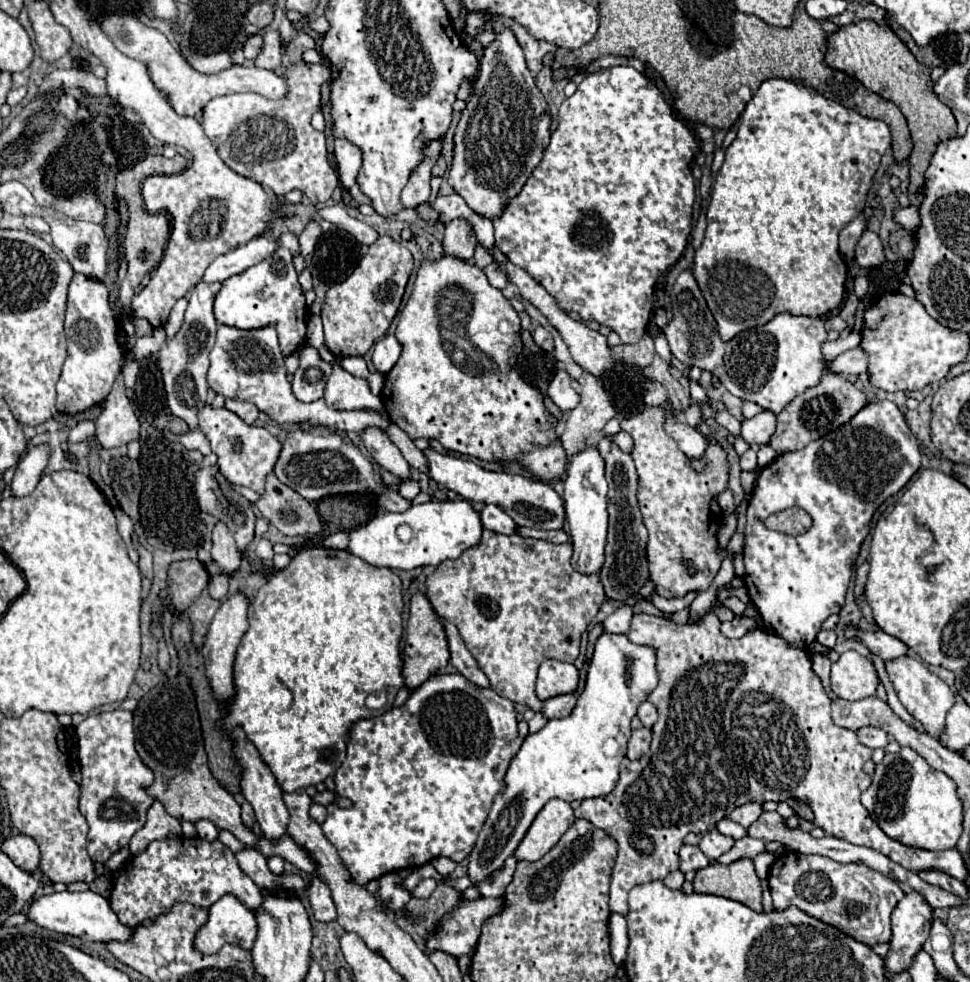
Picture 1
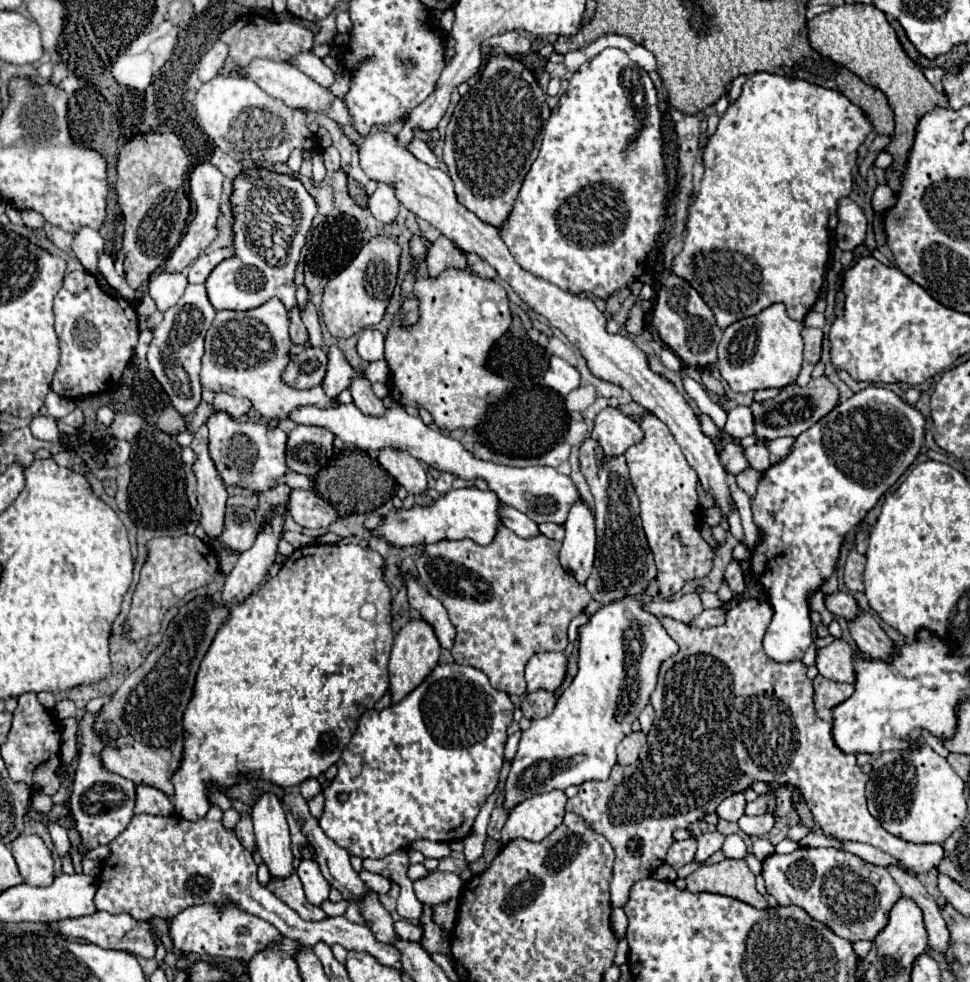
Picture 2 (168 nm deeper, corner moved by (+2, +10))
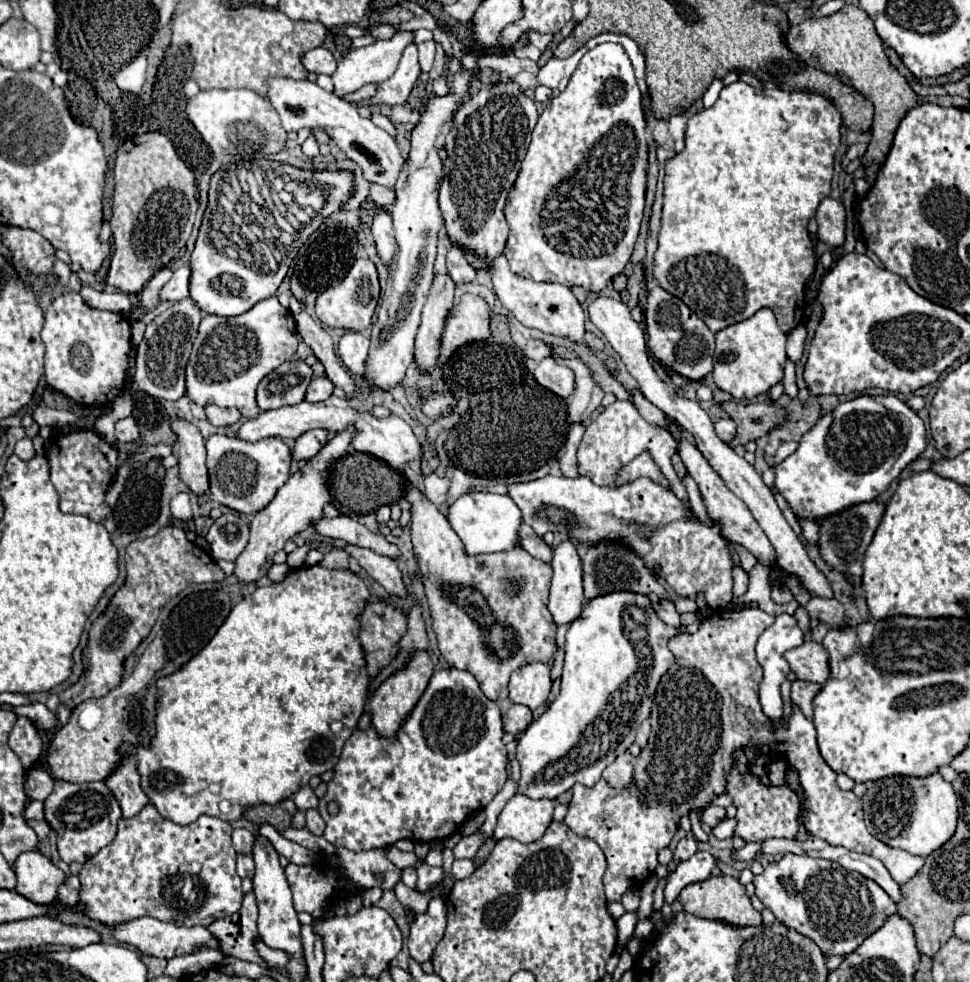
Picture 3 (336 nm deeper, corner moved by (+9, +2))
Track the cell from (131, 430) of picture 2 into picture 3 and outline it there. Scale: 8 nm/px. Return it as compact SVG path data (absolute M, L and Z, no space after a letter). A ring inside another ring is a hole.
M121 418L115 422L115 436L119 442L135 442L139 438L139 428L135 418Z

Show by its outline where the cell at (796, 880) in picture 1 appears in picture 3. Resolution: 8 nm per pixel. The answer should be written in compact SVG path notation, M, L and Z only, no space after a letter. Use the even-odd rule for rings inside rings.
M785 854L779 862L769 864L763 874L755 876L753 884L765 908L787 928L811 938L825 956L847 956L867 936L879 930L889 916L897 914L895 902L879 884L823 858Z

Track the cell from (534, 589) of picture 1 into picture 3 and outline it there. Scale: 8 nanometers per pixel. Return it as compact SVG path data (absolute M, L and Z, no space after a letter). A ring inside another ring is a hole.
M409 482L405 498L413 506L413 550L425 580L439 650L451 668L471 672L489 700L503 700L511 672L529 662L549 662L557 650L557 626L547 610L553 570L521 546L499 554L469 556L449 520ZM475 592L483 596L483 606L473 604Z

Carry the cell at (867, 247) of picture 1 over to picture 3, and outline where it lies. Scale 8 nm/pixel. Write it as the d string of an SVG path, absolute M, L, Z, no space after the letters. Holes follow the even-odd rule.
M825 198L821 200L815 220L819 224L817 236L829 246L843 246L845 242L845 210L839 200Z

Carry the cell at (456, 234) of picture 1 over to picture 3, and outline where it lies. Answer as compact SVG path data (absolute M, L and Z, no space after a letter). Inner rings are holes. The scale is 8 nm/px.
M435 276L429 298L423 306L421 326L415 340L415 364L421 372L429 374L439 364L441 336L445 318L455 302L455 284L449 276Z

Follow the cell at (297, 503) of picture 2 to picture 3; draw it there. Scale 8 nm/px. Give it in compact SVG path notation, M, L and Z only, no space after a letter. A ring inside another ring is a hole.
M339 516L333 520L321 518L319 522L315 522L315 528L321 536L333 538L333 540L343 540L347 544L357 544L361 548L369 548L369 550L383 554L383 556L389 556L393 560L397 560L401 554L399 548L395 544L387 542L383 534L367 530L363 524L351 520L349 516Z

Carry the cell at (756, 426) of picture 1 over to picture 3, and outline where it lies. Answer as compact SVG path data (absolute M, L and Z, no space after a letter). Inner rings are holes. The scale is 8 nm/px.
M731 418L725 420L717 420L715 422L715 432L723 442L729 442L735 436L735 422Z

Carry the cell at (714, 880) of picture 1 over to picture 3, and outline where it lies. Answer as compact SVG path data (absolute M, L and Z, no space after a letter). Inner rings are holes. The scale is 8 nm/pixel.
M711 876L703 882L689 884L687 888L681 890L679 900L681 900L685 912L689 912L693 916L699 916L699 918L721 920L721 922L727 922L733 928L761 926L761 914L751 906L751 900L745 892L745 886L739 880L735 880L733 876Z

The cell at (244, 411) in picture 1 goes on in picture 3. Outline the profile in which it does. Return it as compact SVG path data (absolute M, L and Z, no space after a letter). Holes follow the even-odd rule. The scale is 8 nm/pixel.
M205 406L205 414L213 426L231 426L241 418L241 412L237 408L221 408L221 406Z

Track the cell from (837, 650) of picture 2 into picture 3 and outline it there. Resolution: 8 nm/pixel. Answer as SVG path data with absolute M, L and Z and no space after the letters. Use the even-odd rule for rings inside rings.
M803 642L801 646L787 650L785 660L799 680L823 684L829 678L829 654L817 642Z

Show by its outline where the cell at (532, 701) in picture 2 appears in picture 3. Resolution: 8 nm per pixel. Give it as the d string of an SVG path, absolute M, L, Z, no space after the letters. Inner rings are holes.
M513 704L505 714L503 714L503 730L517 736L521 734L529 724L531 724L533 716L531 710L527 706L521 704Z

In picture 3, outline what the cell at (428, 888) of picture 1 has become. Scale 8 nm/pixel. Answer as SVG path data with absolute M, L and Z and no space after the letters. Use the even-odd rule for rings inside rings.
M433 842L433 844L431 844L431 852L427 854L425 862L427 862L427 864L431 864L431 866L441 866L441 864L443 864L441 848L443 848L443 842Z

